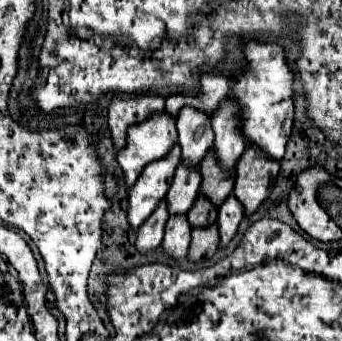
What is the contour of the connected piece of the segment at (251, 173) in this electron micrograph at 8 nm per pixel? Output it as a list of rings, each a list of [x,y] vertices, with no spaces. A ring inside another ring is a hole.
[[[243,152],[235,166],[235,186],[233,194],[245,208],[245,216],[251,216],[267,198],[275,186],[279,174],[279,164],[273,160],[261,160],[257,152]]]

